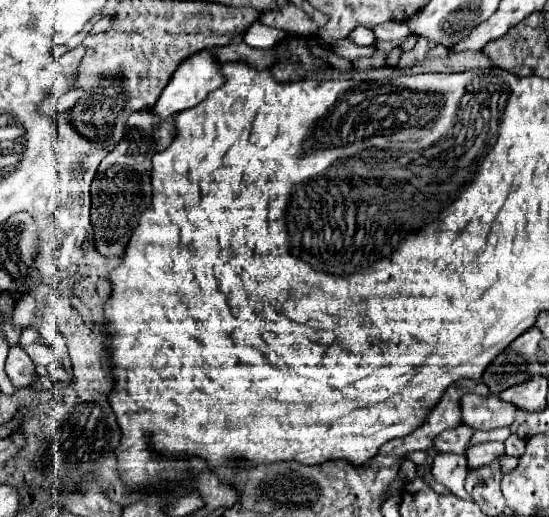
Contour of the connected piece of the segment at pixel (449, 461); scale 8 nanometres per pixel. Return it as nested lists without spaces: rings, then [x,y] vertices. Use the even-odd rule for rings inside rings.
[[[438,453],[434,463],[432,463],[432,477],[434,481],[442,483],[452,491],[452,495],[470,501],[472,497],[464,489],[464,479],[468,473],[466,465],[466,455],[456,455],[456,453]]]

